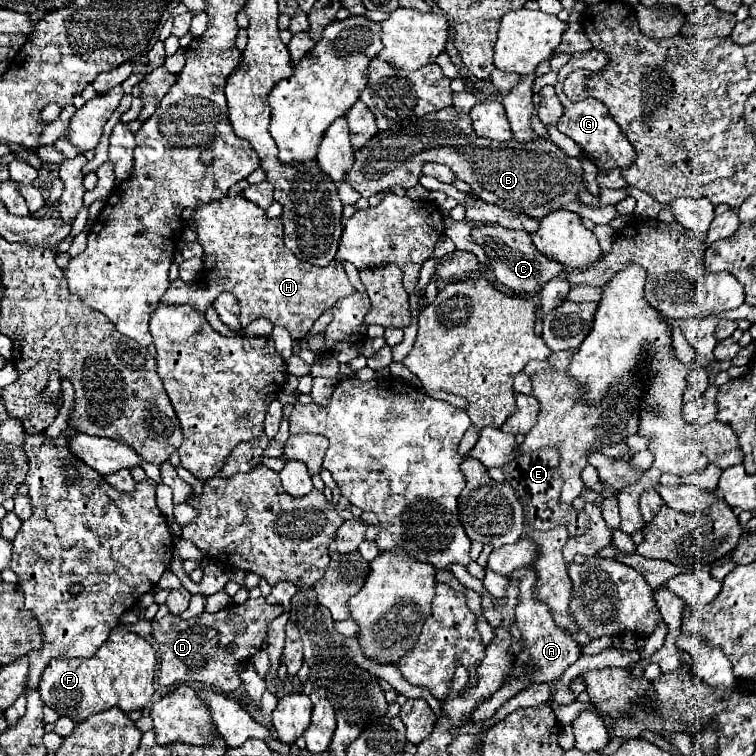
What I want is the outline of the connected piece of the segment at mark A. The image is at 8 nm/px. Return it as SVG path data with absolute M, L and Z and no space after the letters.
M523 567L519 571L513 571L509 575L509 579L517 579L519 583L519 603L515 607L515 619L517 619L517 627L523 633L523 651L519 653L519 663L525 665L535 665L537 671L533 673L523 673L521 667L515 667L515 677L527 675L531 681L535 683L549 683L559 679L559 675L563 675L563 671L573 665L579 655L581 655L581 645L571 637L569 631L563 631L561 627L557 627L557 623L553 621L553 613L549 611L549 607L545 603L541 603L539 599L533 597L533 587L535 587L535 571L531 567Z

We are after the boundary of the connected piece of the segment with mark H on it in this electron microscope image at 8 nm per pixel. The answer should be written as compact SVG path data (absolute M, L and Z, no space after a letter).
M243 195L223 197L221 201L195 207L193 223L197 241L203 247L203 279L193 283L181 279L171 282L169 291L161 299L165 305L189 303L197 311L207 311L221 291L229 291L241 303L243 327L265 317L273 327L285 327L291 339L299 341L309 333L315 319L331 309L337 299L351 295L355 289L366 292L353 264L339 265L333 261L327 267L317 267L295 259L283 243L281 219L269 219L261 207L247 201Z

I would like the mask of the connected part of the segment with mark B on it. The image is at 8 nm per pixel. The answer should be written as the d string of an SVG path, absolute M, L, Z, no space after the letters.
M445 107L411 125L387 129L371 137L371 143L355 151L355 163L347 171L345 181L363 197L371 197L395 185L409 189L409 173L421 175L421 167L431 161L451 167L457 179L465 181L481 201L515 213L533 215L535 219L543 219L561 205L575 201L579 197L579 187L583 187L581 161L567 157L551 141L539 137L531 147L523 147L523 143L513 143L513 147L509 147L507 143L475 137L471 131L471 117L457 113L453 107Z

